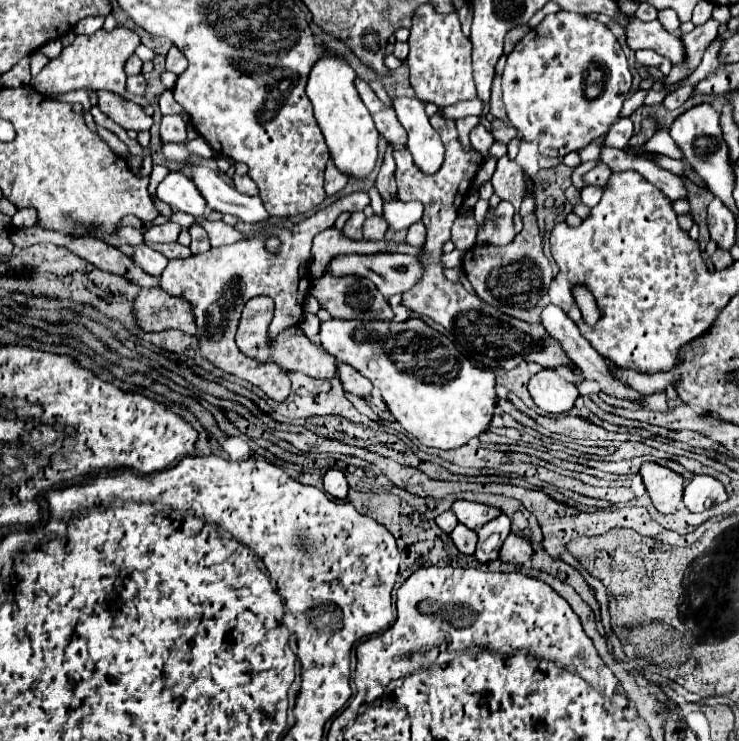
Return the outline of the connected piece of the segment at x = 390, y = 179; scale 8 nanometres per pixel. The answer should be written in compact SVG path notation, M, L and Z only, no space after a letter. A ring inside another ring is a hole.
M389 145L389 147L387 147L387 153L385 153L385 159L383 159L383 165L381 165L381 171L379 171L379 175L377 175L377 183L375 183L375 187L379 189L379 193L381 193L381 197L383 197L383 203L397 199L397 185L395 185L393 171L395 171L393 147Z

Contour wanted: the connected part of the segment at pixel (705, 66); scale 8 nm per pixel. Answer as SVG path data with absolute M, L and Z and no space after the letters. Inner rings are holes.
M715 39L713 43L711 43L711 47L705 51L705 57L703 57L703 61L701 61L701 65L695 69L695 73L685 81L685 83L681 83L679 87L683 87L683 85L689 85L689 83L699 83L707 73L713 73L713 71L717 71L719 67L723 67L719 61L717 61L717 51L719 51L719 47L721 47L721 39Z

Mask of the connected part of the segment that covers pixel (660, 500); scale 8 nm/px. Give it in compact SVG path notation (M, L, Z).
M645 461L641 465L639 475L653 501L653 507L659 513L675 513L683 499L685 479L679 473L651 461Z

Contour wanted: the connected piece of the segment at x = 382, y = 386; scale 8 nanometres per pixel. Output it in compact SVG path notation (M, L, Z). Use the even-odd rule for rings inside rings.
M331 319L321 323L319 331L321 347L341 363L351 365L363 377L367 377L375 389L381 391L383 401L397 419L397 423L419 439L419 443L435 449L459 449L471 439L487 431L493 409L497 405L495 373L477 369L469 359L455 353L453 343L441 337L435 329L427 327L421 319L407 319L405 323L393 325L391 321L341 321Z

